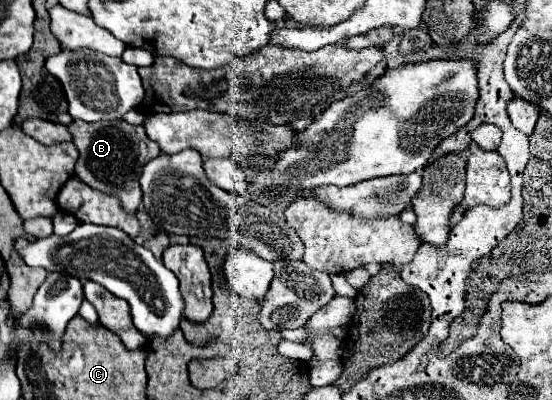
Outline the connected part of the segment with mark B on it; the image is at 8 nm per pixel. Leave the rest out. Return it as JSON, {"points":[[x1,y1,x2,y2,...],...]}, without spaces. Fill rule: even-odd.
{"points":[[73,121,69,125,73,135,73,143,79,149,79,161,75,167,75,175,87,183,89,187,119,197,123,209,135,213,141,203,141,187,139,175,147,161,161,155,159,145,151,141,141,125,131,125,127,121,99,121,99,123,85,123]]}

